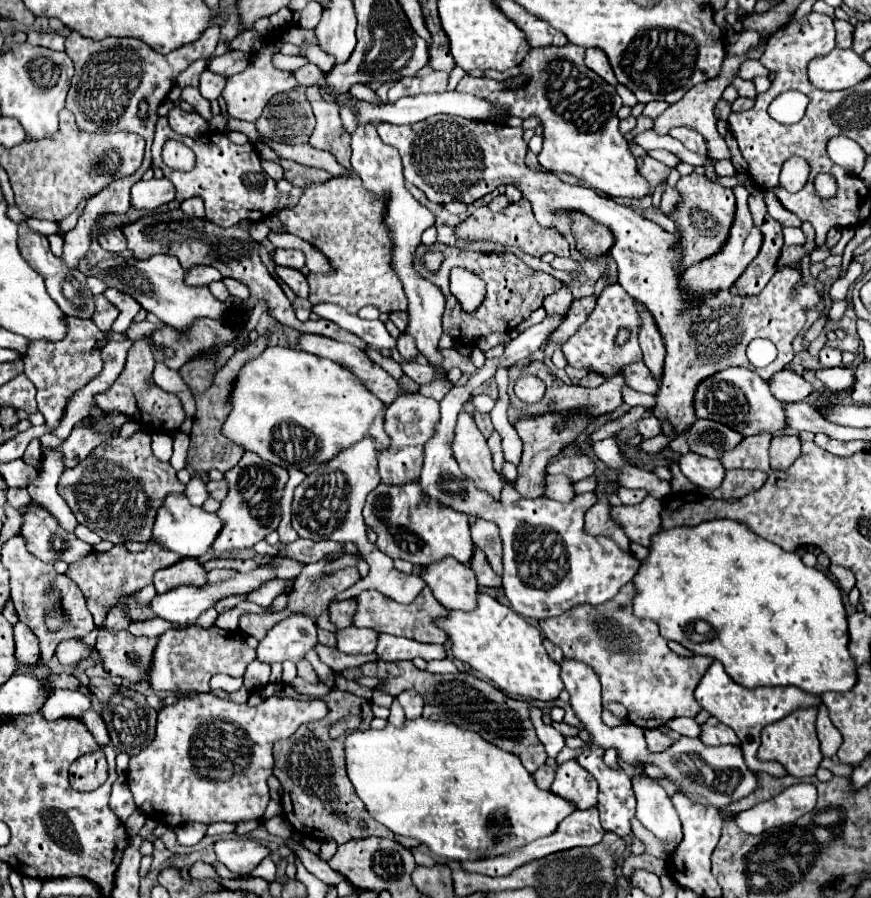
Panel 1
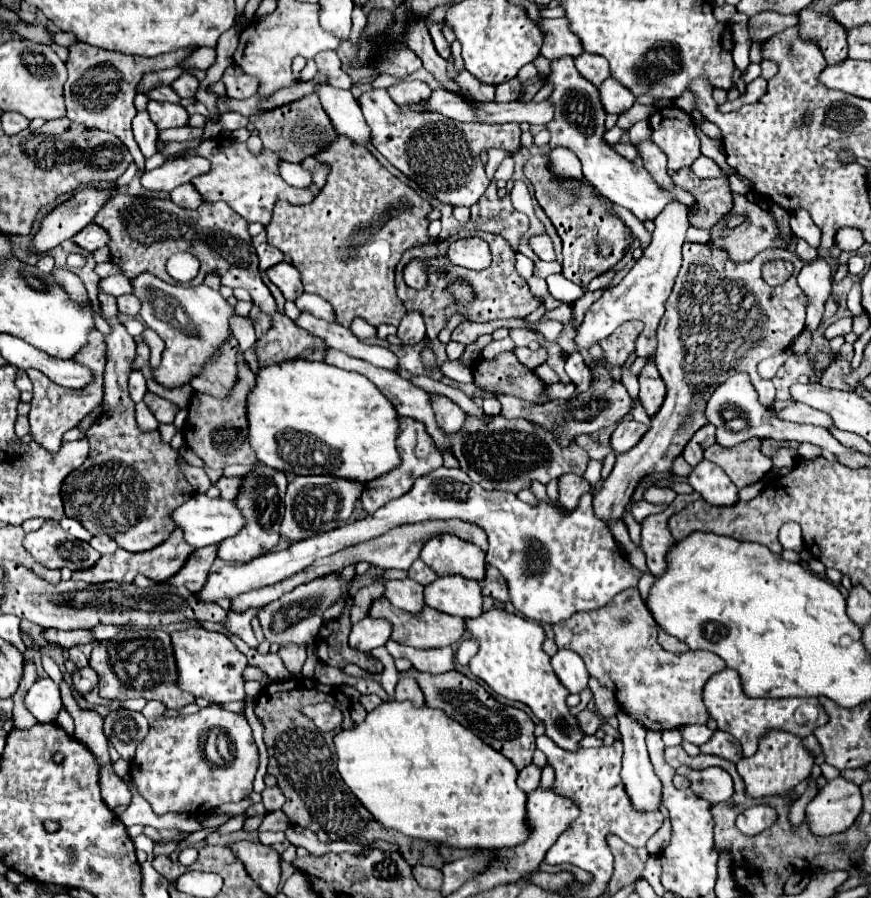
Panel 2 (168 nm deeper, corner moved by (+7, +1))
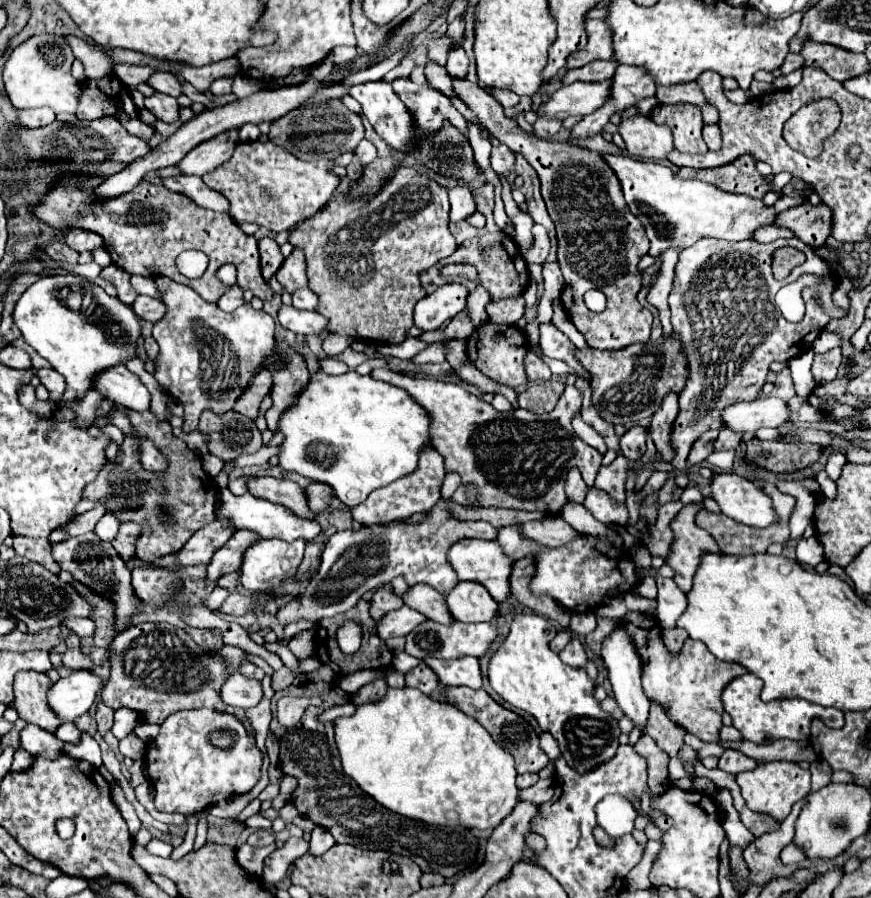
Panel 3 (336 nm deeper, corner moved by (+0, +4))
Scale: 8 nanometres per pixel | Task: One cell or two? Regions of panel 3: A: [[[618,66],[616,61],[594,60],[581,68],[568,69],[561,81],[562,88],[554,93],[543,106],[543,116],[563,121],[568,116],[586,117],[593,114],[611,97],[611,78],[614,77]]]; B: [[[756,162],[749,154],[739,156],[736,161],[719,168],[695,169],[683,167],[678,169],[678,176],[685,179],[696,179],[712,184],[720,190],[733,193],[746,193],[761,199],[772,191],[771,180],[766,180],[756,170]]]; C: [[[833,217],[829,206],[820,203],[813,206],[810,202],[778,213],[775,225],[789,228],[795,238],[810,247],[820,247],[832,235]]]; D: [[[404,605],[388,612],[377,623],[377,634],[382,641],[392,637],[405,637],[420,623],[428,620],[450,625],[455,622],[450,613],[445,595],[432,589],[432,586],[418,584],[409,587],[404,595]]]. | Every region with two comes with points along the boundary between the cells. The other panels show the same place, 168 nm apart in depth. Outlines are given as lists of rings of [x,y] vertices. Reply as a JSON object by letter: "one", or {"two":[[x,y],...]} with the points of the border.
{"A":{"two":[[610,80],[591,82],[578,80],[563,85]]},"B":"one","C":"one","D":{"two":[[404,605],[407,604],[414,607],[428,619]]}}

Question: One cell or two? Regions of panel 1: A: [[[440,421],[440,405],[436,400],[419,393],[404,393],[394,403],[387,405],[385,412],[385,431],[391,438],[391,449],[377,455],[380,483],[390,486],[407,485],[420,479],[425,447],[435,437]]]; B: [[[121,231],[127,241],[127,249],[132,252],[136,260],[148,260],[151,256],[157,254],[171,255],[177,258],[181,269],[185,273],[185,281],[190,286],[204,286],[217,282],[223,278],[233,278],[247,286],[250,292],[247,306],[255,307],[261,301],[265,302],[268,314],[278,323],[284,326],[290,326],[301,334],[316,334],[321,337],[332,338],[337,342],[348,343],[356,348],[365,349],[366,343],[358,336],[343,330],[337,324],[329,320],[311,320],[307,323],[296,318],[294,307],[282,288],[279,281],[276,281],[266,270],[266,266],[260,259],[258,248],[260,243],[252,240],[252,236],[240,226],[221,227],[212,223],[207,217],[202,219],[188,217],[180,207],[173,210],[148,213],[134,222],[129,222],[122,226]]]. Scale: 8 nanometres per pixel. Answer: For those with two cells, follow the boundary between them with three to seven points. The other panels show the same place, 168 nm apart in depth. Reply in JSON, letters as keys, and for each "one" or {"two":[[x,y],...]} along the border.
{"A":"one","B":{"two":[[185,273],[196,264],[200,264],[215,267],[225,277]]}}

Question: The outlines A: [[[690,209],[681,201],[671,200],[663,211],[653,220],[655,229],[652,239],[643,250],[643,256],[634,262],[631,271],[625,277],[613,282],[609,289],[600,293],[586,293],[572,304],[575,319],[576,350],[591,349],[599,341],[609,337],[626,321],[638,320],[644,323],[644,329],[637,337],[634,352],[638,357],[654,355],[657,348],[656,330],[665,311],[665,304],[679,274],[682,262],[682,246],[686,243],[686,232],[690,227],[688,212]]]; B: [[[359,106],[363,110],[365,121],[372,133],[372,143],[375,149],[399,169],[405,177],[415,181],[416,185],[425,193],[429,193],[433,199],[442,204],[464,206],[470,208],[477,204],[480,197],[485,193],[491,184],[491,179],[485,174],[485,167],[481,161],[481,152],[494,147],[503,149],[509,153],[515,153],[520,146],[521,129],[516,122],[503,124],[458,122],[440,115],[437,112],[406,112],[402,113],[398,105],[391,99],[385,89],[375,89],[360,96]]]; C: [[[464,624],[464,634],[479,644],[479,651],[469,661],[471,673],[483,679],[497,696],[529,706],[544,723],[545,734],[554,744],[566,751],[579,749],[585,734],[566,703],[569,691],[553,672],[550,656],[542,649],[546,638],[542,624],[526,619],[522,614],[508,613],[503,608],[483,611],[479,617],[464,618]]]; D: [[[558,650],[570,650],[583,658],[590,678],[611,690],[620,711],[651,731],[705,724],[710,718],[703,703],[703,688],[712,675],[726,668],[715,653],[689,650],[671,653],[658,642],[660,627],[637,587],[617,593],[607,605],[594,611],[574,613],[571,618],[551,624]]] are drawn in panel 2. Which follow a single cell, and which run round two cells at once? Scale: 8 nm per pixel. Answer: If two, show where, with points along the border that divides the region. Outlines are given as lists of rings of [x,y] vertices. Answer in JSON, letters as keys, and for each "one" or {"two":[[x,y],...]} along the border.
{"A":{"two":[[599,293],[584,312],[582,320],[575,328]]},"B":"one","C":"one","D":"one"}

